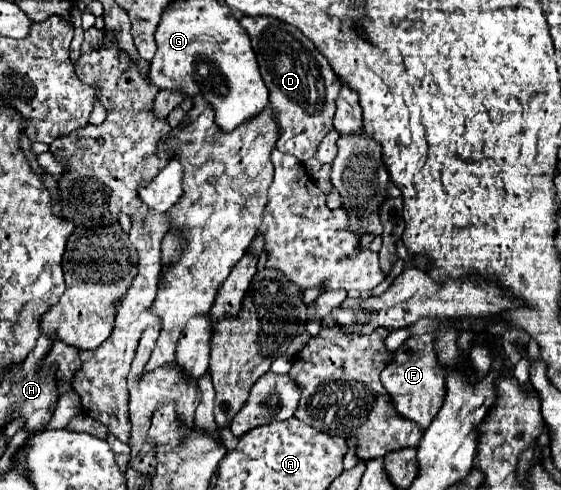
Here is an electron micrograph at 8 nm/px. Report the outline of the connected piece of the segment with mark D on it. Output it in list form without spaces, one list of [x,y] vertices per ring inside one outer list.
[[[244,16],[240,26],[252,40],[260,74],[270,90],[270,108],[278,124],[276,148],[300,158],[300,162],[306,162],[316,154],[328,130],[334,128],[332,120],[336,112],[336,94],[340,94],[340,80],[326,58],[298,28],[264,16]]]

